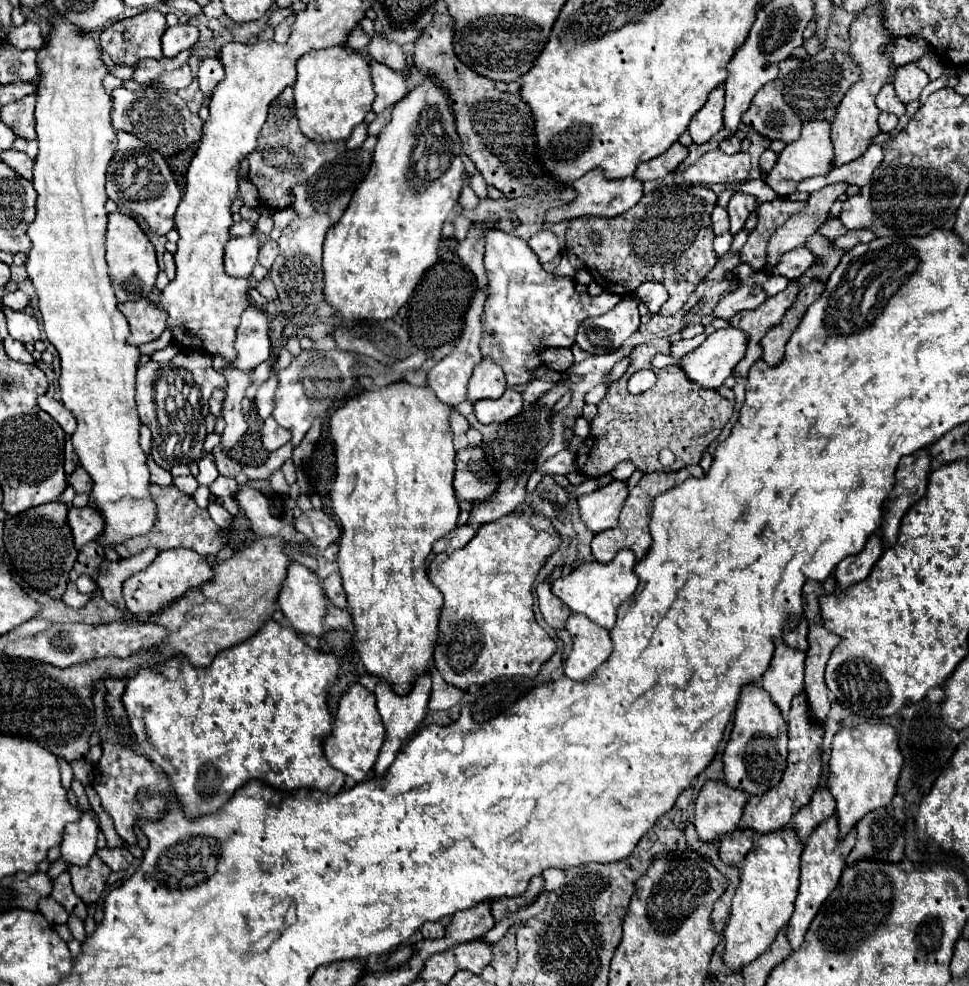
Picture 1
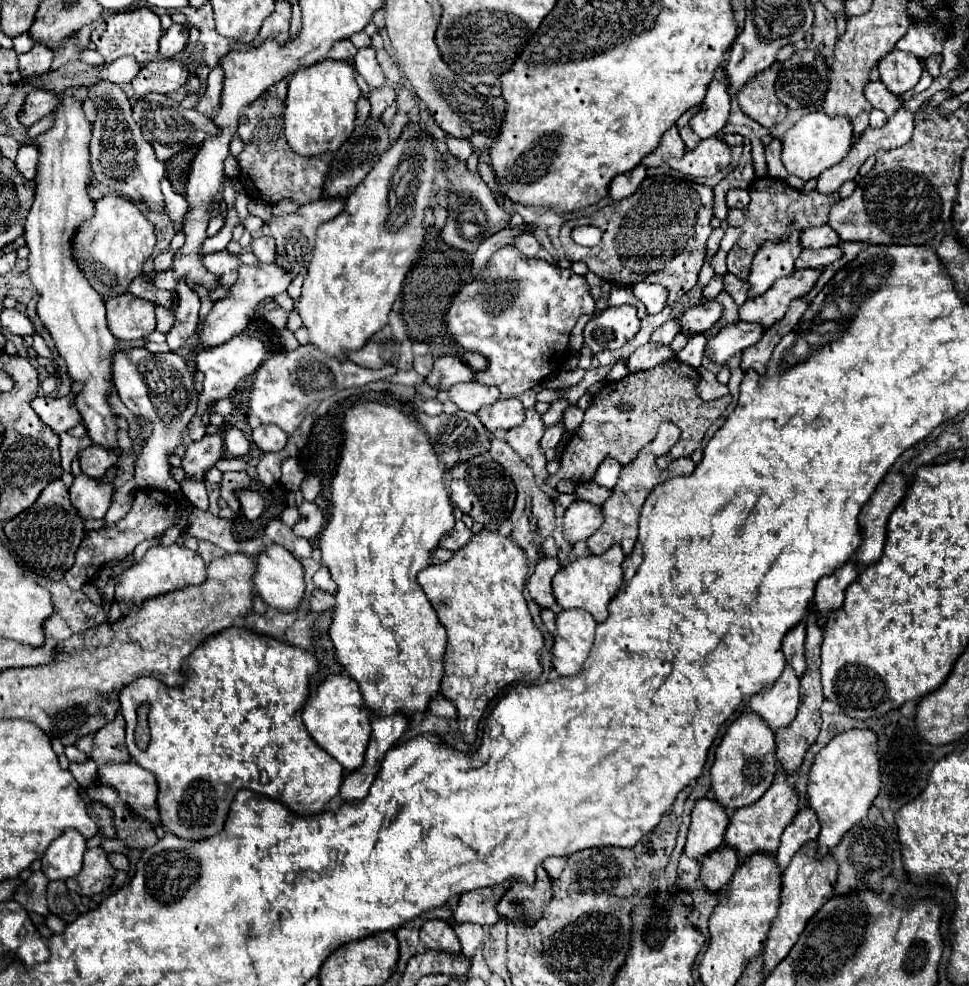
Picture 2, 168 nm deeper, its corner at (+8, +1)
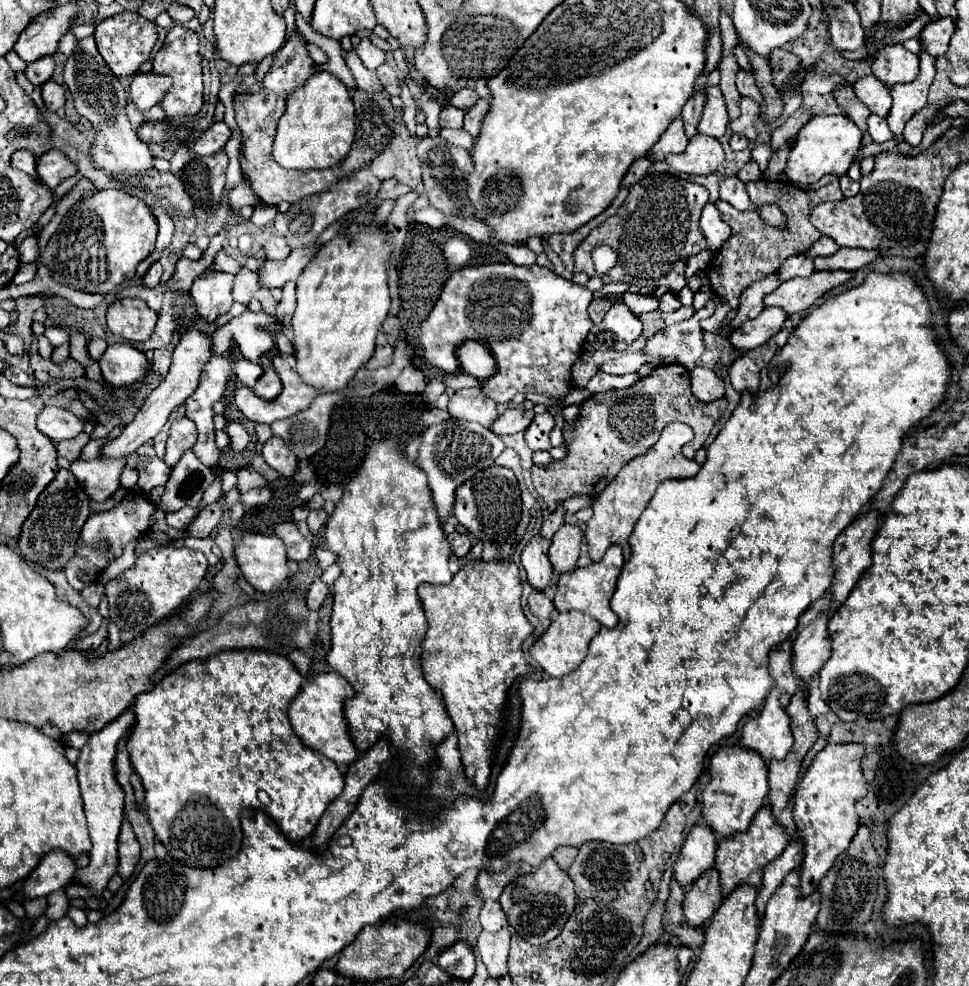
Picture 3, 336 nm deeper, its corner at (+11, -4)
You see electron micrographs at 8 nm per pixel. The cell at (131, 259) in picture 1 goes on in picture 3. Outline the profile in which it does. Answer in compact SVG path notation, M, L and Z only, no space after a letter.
M122 189L96 191L68 209L60 227L44 247L40 261L32 265L48 267L58 285L88 293L110 293L134 277L136 265L154 251L156 237L156 217L140 197L128 195Z

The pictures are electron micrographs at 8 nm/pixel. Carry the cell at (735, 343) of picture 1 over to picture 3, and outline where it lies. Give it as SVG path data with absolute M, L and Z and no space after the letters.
M766 307L756 319L746 321L738 331L730 335L730 343L740 351L750 351L764 345L770 337L774 337L782 323L788 319L784 309L780 307Z

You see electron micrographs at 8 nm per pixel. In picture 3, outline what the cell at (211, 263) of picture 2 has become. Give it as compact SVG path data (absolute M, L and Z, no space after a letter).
M212 269L202 273L194 281L190 293L198 305L198 315L202 317L202 321L206 321L210 325L218 317L222 317L224 313L230 311L232 283L234 283L234 275L218 273Z

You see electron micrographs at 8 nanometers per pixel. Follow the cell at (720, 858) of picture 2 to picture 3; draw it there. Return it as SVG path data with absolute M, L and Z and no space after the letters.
M708 869L704 877L692 883L692 887L684 897L682 909L684 909L686 923L694 929L704 929L706 923L716 913L716 909L720 907L720 903L722 903L722 893L720 893L718 871Z

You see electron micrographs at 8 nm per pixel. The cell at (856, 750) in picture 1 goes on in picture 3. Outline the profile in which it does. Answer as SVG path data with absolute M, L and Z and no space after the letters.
M826 745L796 785L794 793L794 823L798 837L804 843L804 861L800 865L800 893L812 895L818 889L820 879L834 865L836 857L848 849L852 837L858 831L856 801L866 795L866 783L862 777L860 761L864 757L862 745Z

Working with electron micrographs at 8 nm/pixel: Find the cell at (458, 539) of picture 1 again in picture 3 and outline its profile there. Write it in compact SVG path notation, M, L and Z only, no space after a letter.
M452 533L452 535L448 535L448 543L450 543L450 549L456 557L466 557L472 549L472 541L468 539L468 535Z

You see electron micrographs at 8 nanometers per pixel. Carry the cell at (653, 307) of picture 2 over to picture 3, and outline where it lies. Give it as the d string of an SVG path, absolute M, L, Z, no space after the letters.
M666 291L662 297L660 297L660 311L676 311L680 307L680 299L678 299L678 293L674 291Z

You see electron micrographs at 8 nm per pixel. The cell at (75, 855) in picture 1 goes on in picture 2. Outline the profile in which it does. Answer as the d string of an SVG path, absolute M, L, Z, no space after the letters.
M67 828L57 840L51 842L47 852L43 854L41 870L49 880L73 878L81 870L85 850L85 836L75 832L73 828Z

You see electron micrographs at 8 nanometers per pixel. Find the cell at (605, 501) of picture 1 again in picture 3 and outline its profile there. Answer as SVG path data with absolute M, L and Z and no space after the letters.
M568 523L562 525L552 537L552 547L550 547L552 569L558 571L560 575L572 571L580 555L580 545L582 545L582 531L576 525Z

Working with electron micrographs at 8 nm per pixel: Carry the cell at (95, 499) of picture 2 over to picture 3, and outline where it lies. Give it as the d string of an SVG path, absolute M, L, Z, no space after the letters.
M98 457L94 461L74 461L70 471L76 475L90 499L104 501L120 487L120 473L124 467L126 459L116 461L110 457Z

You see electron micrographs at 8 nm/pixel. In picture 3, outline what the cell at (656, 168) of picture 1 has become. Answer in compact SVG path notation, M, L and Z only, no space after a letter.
M678 117L676 121L672 121L672 125L664 131L664 135L660 137L660 141L650 149L648 157L652 161L662 161L666 155L670 153L684 153L688 145L688 137L684 133L684 123Z

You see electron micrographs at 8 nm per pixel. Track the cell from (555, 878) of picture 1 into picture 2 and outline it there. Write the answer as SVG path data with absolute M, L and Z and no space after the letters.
M551 856L551 858L547 858L547 860L543 862L543 868L545 868L545 872L549 874L549 878L555 880L555 878L559 878L561 870L565 868L565 858L555 858L555 856Z

